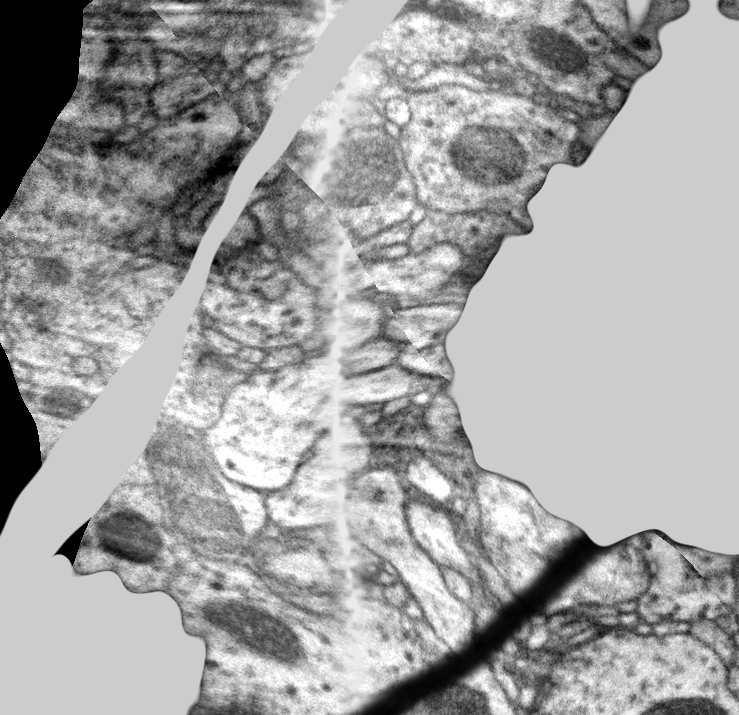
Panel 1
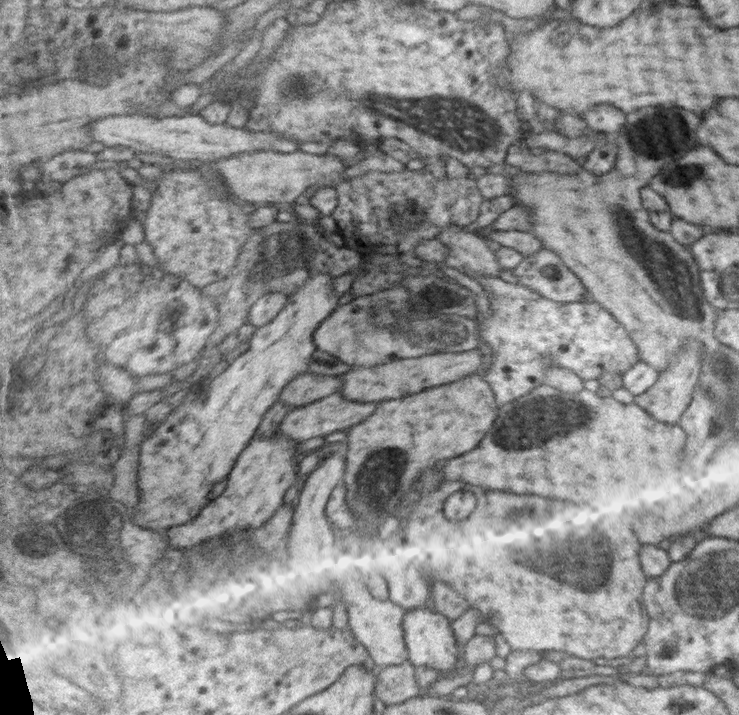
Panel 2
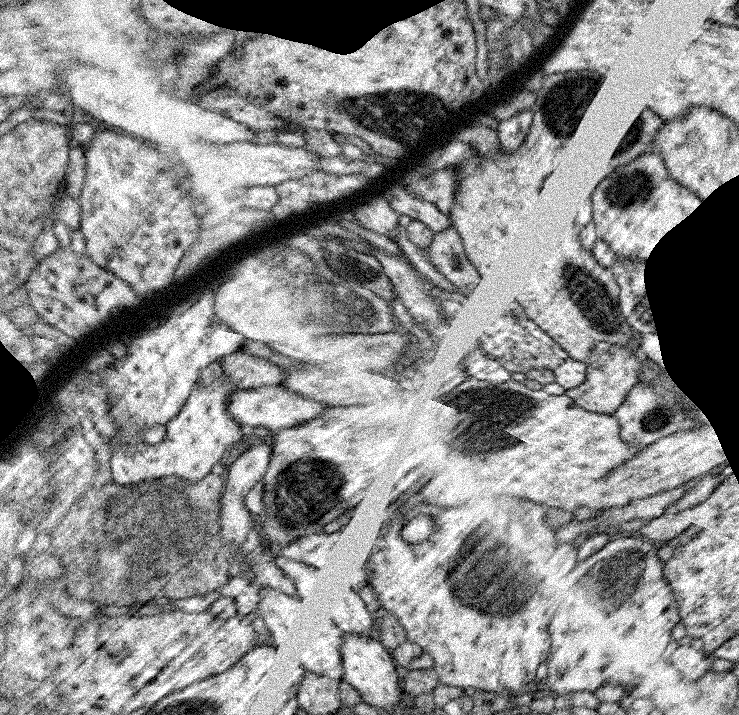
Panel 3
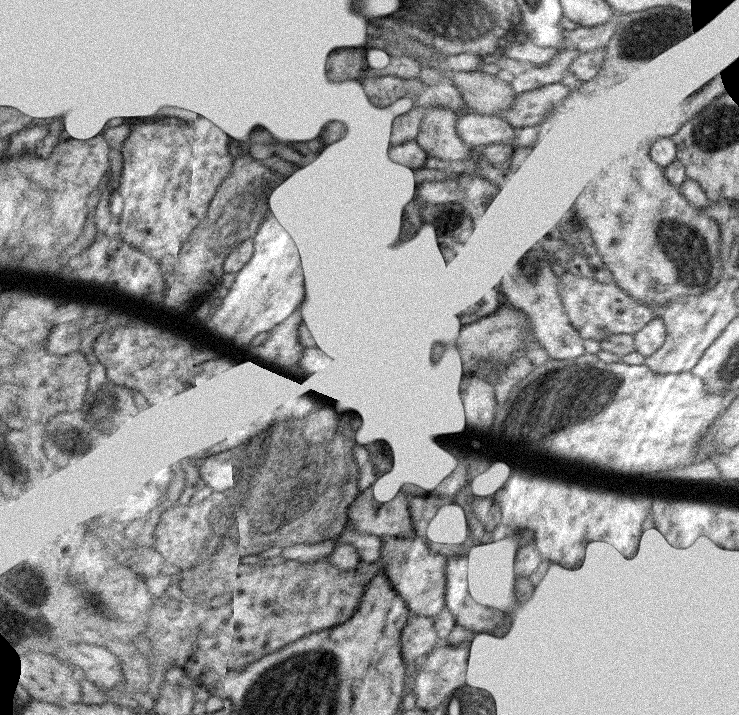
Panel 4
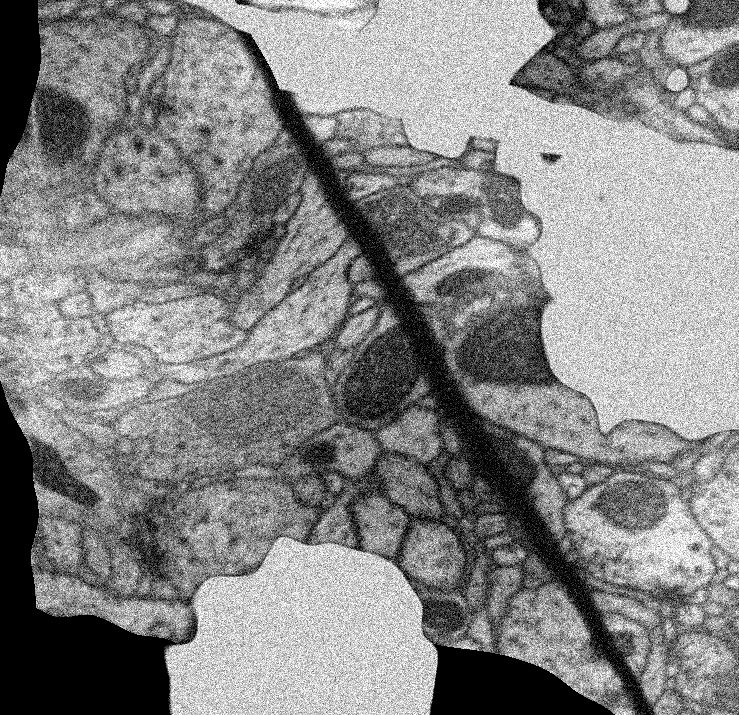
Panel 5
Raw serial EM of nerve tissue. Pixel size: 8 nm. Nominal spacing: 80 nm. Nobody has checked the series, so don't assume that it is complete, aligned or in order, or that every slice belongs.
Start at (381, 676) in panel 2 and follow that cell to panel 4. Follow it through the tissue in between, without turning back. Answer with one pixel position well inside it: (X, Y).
(421, 635)

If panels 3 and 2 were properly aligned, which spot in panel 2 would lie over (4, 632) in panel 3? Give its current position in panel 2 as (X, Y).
(123, 660)

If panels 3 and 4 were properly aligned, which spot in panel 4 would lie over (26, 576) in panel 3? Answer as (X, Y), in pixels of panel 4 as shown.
(147, 574)

